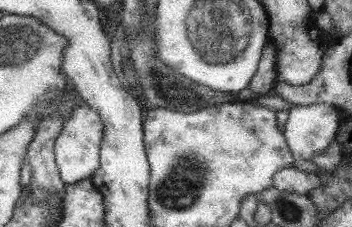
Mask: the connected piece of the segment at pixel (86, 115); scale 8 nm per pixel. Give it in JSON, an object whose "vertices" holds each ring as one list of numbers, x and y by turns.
{"vertices":[[75,105,69,113,63,129,54,144,54,156,64,184,89,179,100,166,100,147,103,135,103,121,95,109,89,105]]}

